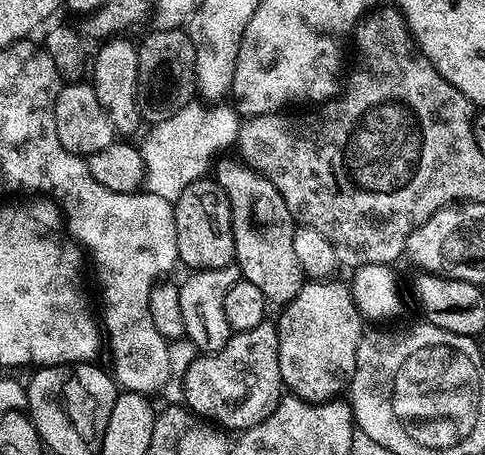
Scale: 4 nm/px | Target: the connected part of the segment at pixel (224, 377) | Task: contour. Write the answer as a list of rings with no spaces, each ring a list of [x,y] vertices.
[[[266,322],[255,326],[255,330],[233,332],[229,341],[216,354],[198,355],[191,362],[184,379],[184,403],[189,411],[197,413],[198,416],[225,430],[254,428],[277,409],[277,403],[283,395],[281,371],[279,370],[279,334],[276,323]]]

